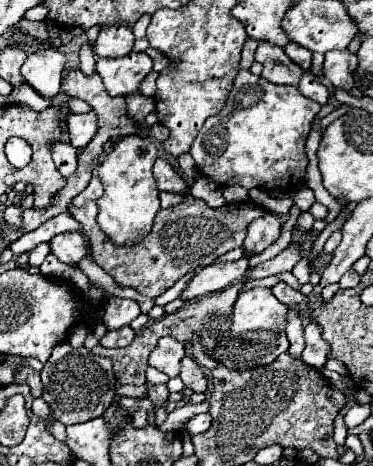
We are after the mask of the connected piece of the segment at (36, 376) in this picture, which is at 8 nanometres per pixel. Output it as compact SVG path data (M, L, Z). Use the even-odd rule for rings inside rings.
M22 367L18 373L16 373L16 383L26 383L30 385L32 389L32 395L34 397L40 397L42 395L42 381L40 381L40 373L30 369L30 367Z

